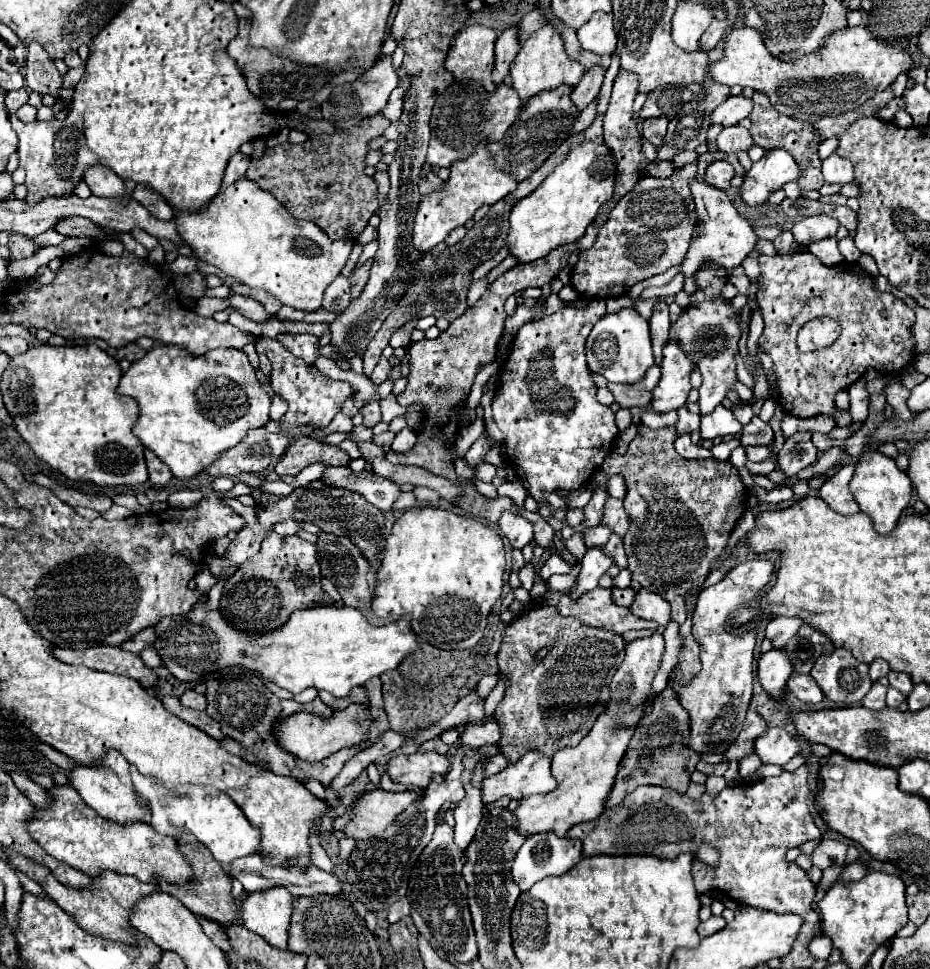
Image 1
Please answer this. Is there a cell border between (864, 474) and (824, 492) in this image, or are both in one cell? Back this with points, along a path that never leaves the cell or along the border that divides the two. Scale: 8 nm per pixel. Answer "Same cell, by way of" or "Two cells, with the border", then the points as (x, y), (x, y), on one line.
Two cells, with the border (855, 466), (855, 472), (849, 489), (855, 501), (859, 504), (860, 510)

